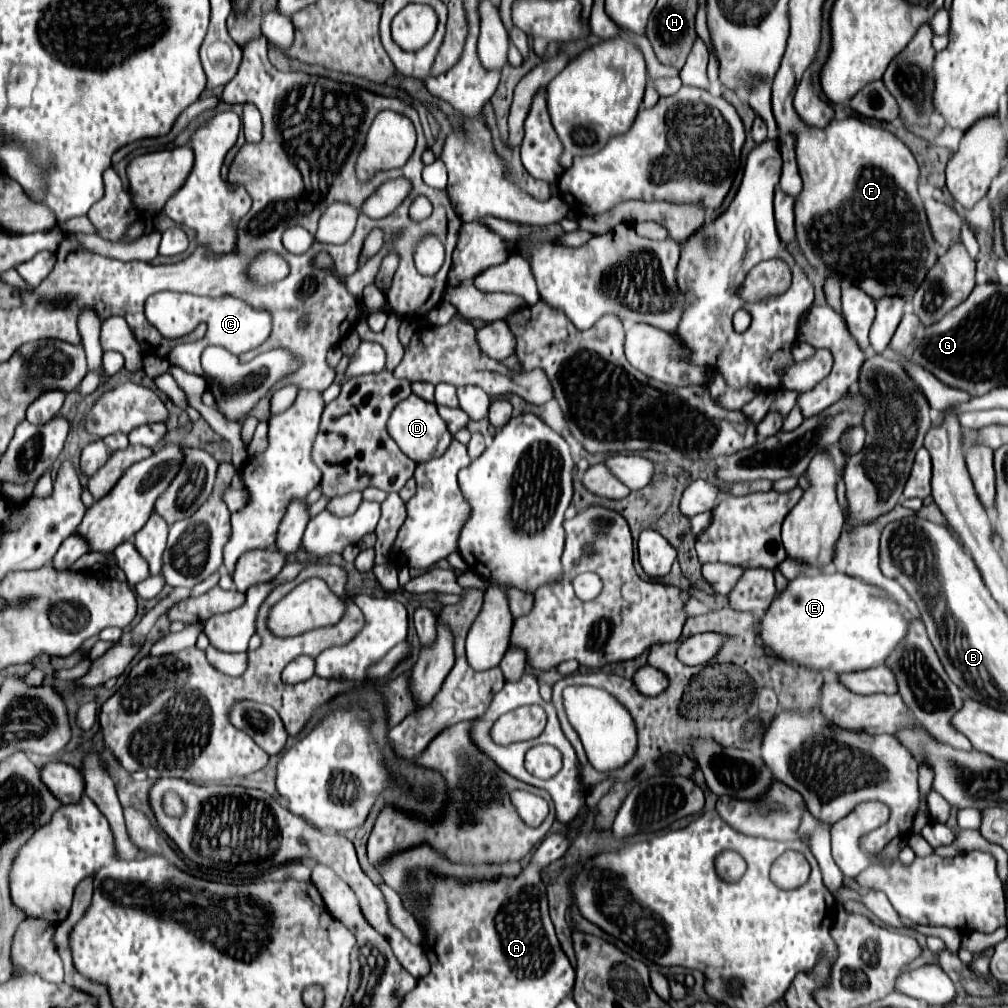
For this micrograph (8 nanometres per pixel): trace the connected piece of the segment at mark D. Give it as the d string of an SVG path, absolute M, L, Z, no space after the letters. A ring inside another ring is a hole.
M409 395L405 401L401 401L393 409L387 429L389 429L389 435L397 441L399 449L415 463L425 463L429 459L441 457L453 439L449 429L445 427L445 421L439 417L435 403L427 403L423 399L417 399L417 395Z

